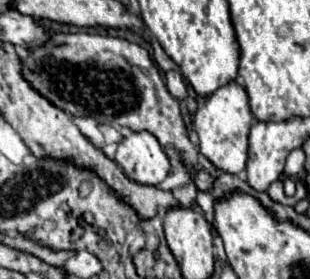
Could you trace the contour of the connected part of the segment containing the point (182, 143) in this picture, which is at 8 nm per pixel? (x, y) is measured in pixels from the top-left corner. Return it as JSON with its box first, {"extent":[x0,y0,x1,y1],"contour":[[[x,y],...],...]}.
{"extent":[22,33,214,191],"contour":[[[58,33],[44,47],[28,53],[28,57],[24,59],[22,73],[24,73],[24,79],[30,81],[30,85],[38,93],[42,93],[46,99],[50,99],[56,107],[64,109],[66,113],[78,113],[84,117],[92,115],[96,117],[98,123],[114,123],[116,127],[130,127],[132,131],[150,131],[160,141],[160,145],[172,143],[176,151],[184,155],[186,163],[192,169],[196,169],[196,175],[194,175],[196,187],[202,191],[208,191],[212,187],[214,177],[210,175],[208,167],[204,167],[202,159],[198,157],[198,153],[194,151],[194,145],[190,143],[186,135],[186,127],[180,117],[180,105],[168,93],[162,81],[160,69],[156,67],[156,63],[152,61],[150,53],[144,47],[136,43],[128,43],[118,37],[108,37],[108,35],[98,35],[98,33],[76,33],[76,35]]]}

